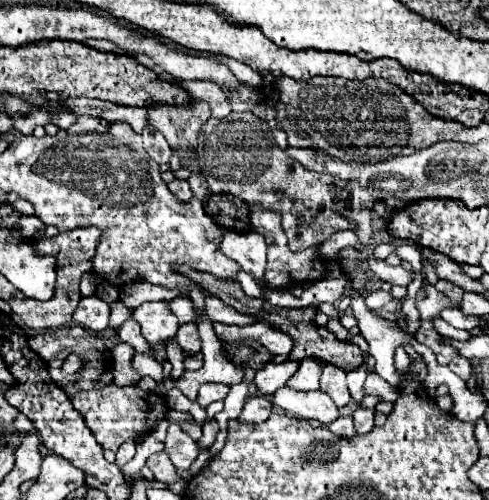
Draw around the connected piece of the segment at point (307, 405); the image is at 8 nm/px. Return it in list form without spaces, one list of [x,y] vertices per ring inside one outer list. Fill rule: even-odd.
[[[288,387],[278,389],[274,395],[264,395],[270,403],[282,407],[300,419],[316,419],[322,425],[340,417],[338,407],[324,391],[294,391]]]

